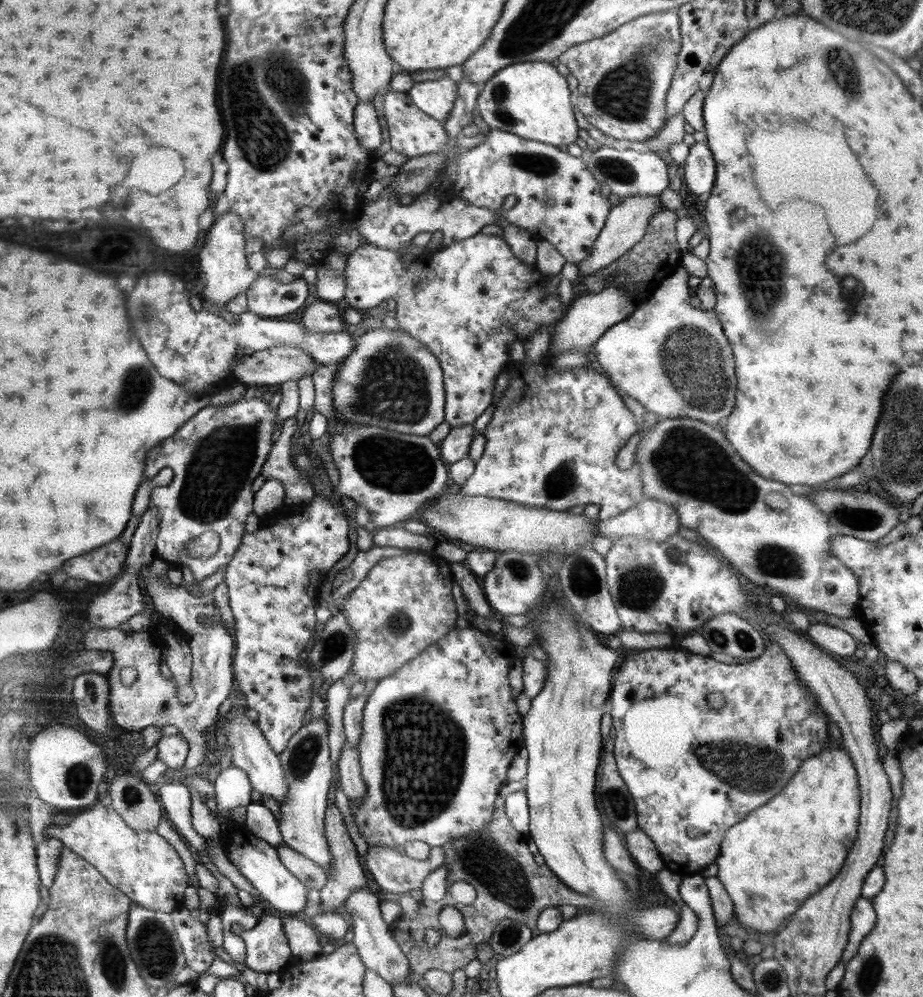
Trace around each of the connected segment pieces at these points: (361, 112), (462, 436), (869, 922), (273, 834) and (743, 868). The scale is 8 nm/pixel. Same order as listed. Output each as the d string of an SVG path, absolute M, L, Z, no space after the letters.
M360 101L354 111L354 134L358 142L373 152L382 144L380 118L376 115L373 103Z
M472 424L451 427L448 435L438 445L441 459L447 465L469 456L469 448L476 431Z
M862 896L856 900L850 915L850 922L849 939L841 956L841 961L844 964L850 962L850 959L856 956L860 942L874 928L874 908L872 908L872 902Z
M252 802L247 806L246 822L240 828L275 848L283 844L279 822L262 802Z
M828 746L818 754L806 757L798 774L790 780L790 784L786 784L780 794L776 794L768 804L760 806L726 832L716 868L718 880L724 884L734 902L736 922L745 929L754 928L757 934L778 930L782 922L792 916L808 896L816 894L818 888L829 884L841 871L848 850L856 840L861 810L859 792L859 780L851 756L846 750L838 747L832 750Z

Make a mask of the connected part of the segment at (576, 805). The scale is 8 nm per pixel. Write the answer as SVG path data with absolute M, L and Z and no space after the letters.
M554 599L551 604L534 616L529 622L535 630L535 638L547 654L544 661L546 681L538 695L531 699L531 707L523 716L523 747L528 751L528 768L524 779L524 792L529 806L529 834L539 853L545 858L545 865L568 887L580 895L591 896L597 900L595 910L606 913L609 919L618 919L627 915L630 909L644 906L631 904L623 882L617 877L613 866L603 853L602 818L596 807L596 768L602 755L602 734L600 720L606 711L606 702L612 690L613 673L616 668L616 656L608 646L596 638L600 636L589 625L574 619L573 608L564 608Z

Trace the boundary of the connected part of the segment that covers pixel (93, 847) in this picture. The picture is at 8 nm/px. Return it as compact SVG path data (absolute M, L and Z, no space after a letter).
M100 800L82 814L74 816L74 820L64 827L52 822L46 828L46 835L60 839L63 846L96 867L132 903L151 911L167 913L183 905L184 890L190 884L182 859L174 847L156 831L132 829L111 806L104 806Z

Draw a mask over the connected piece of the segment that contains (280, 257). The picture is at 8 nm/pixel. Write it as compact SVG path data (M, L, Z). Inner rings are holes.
M268 249L264 253L269 267L259 273L255 283L245 292L247 310L268 319L296 312L311 288L302 276L286 284L275 279L274 272L284 268L292 256L290 252Z

